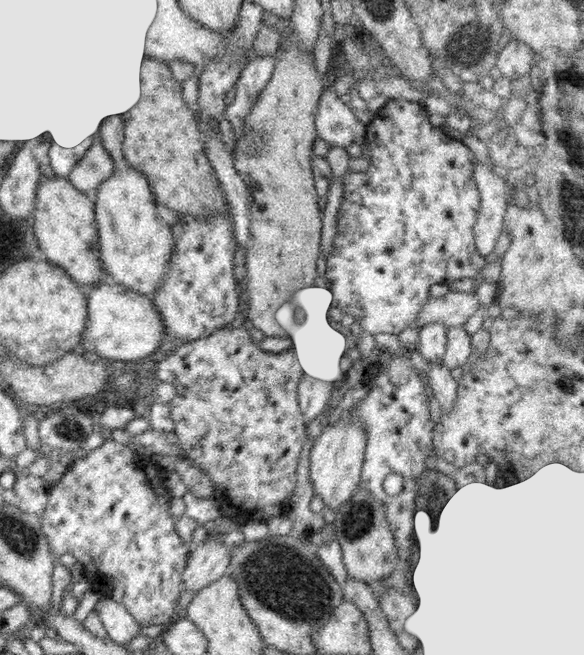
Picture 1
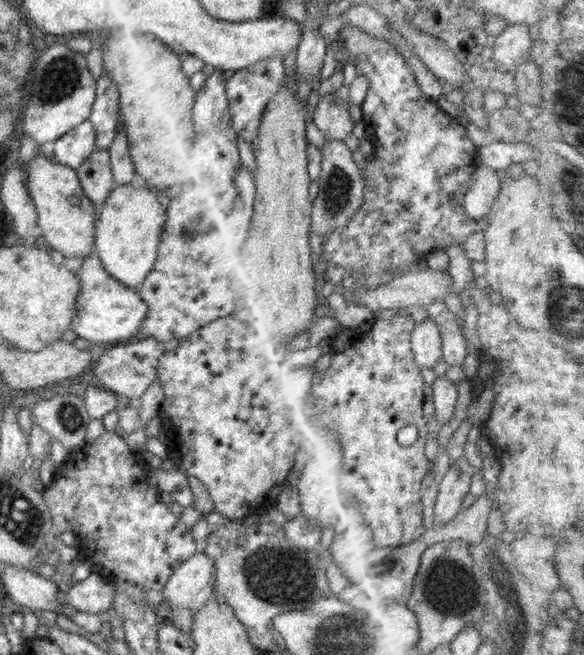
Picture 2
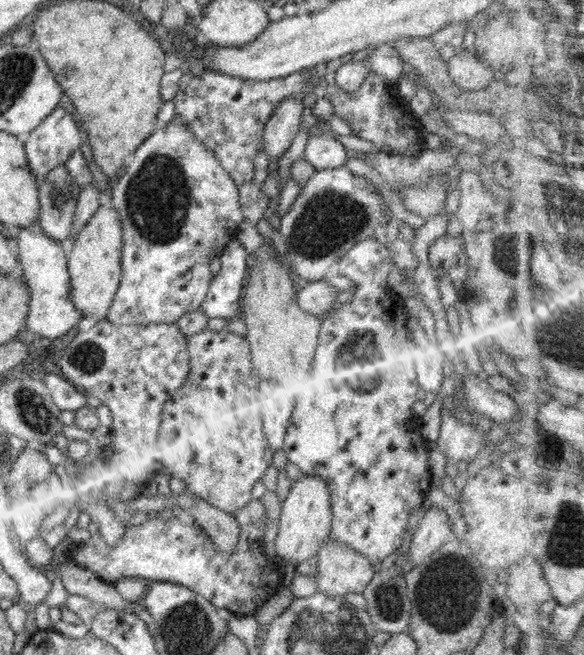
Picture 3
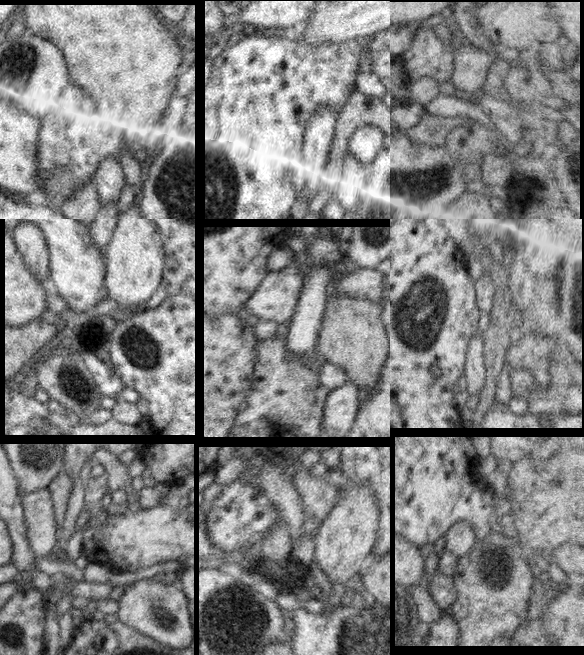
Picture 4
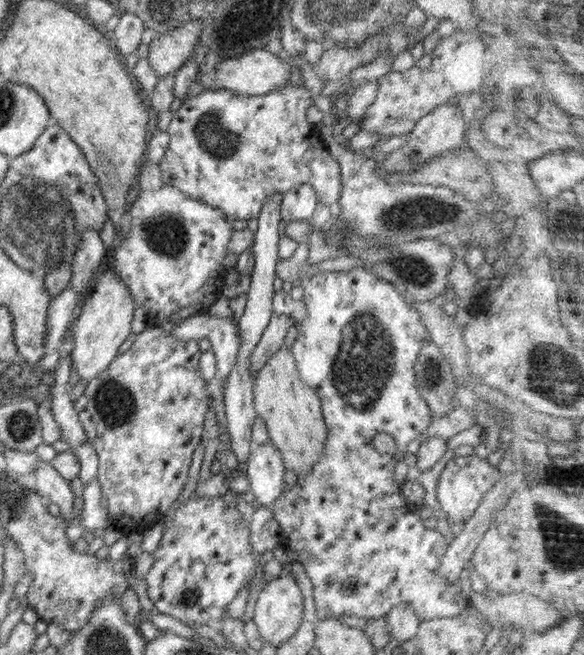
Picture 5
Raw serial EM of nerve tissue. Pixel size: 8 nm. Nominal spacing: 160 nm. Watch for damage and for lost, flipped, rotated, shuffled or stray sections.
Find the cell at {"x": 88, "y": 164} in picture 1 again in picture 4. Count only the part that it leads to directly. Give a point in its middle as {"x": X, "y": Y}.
{"x": 81, "y": 209}

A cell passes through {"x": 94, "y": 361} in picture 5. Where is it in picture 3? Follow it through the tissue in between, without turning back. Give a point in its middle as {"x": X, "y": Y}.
{"x": 94, "y": 264}

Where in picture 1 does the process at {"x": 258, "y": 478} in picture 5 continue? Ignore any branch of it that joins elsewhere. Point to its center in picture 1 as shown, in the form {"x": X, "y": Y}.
{"x": 317, "y": 385}

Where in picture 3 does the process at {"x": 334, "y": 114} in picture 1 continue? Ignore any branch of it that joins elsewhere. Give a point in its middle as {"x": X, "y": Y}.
{"x": 323, "y": 153}

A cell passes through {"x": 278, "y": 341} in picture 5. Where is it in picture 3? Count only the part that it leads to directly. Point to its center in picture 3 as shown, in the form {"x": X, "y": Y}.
{"x": 317, "y": 298}

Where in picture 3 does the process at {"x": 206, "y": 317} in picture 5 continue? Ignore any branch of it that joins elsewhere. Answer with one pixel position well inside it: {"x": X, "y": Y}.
{"x": 221, "y": 301}

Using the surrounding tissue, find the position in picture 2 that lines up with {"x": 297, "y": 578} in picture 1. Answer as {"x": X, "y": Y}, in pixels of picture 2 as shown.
{"x": 288, "y": 572}

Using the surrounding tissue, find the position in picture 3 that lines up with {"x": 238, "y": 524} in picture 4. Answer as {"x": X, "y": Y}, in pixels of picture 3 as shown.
{"x": 199, "y": 536}

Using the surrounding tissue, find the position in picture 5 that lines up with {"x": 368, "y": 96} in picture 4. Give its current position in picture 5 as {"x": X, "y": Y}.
{"x": 320, "y": 147}

